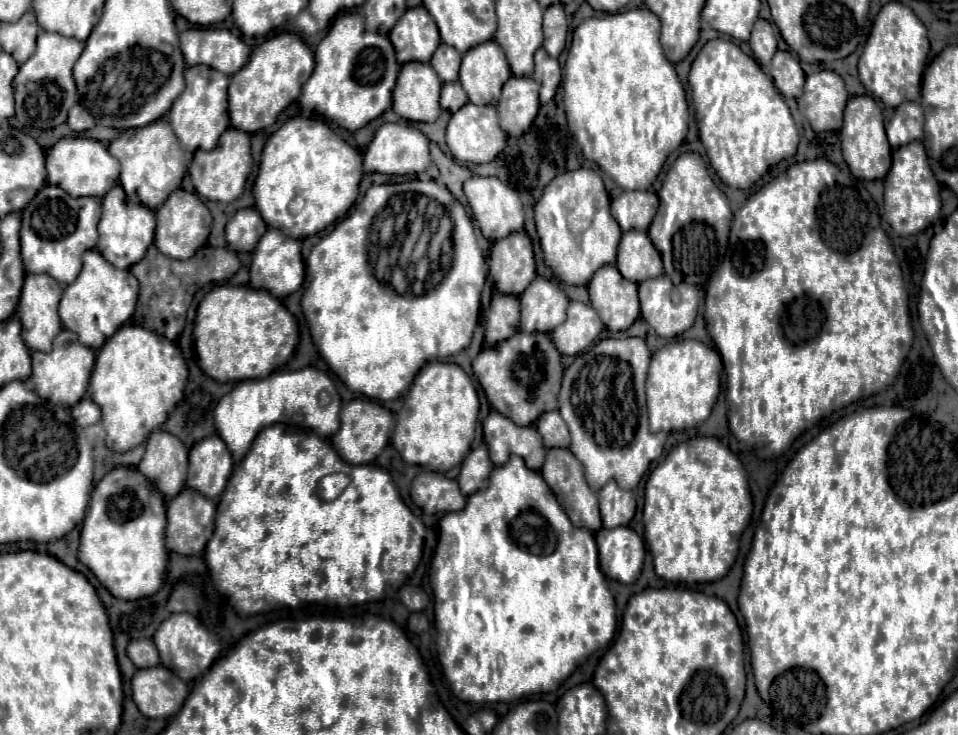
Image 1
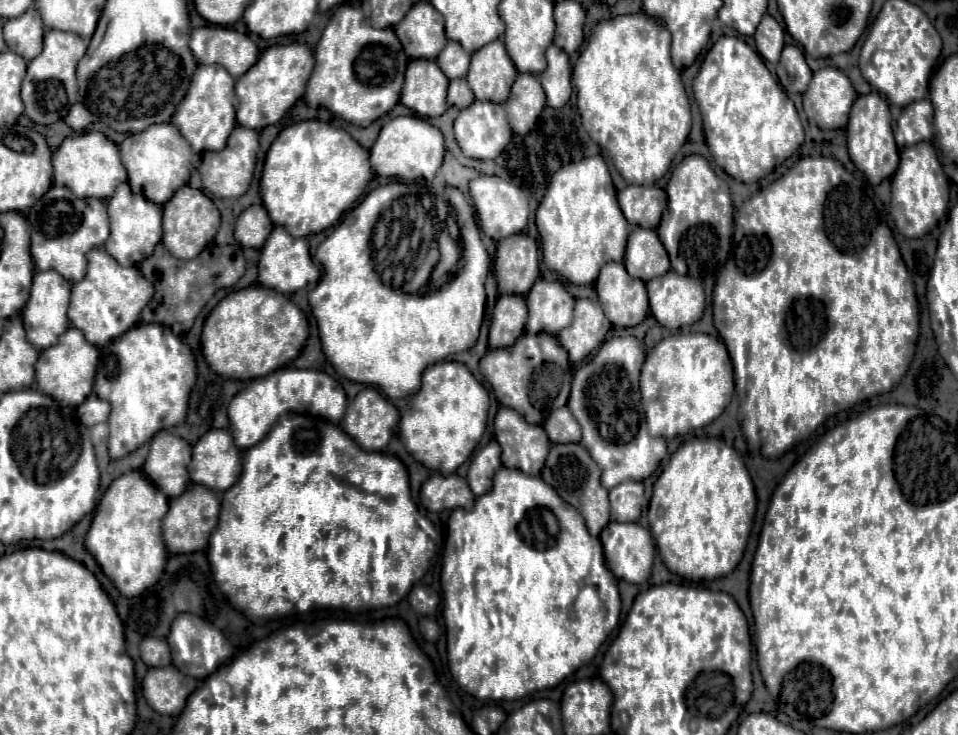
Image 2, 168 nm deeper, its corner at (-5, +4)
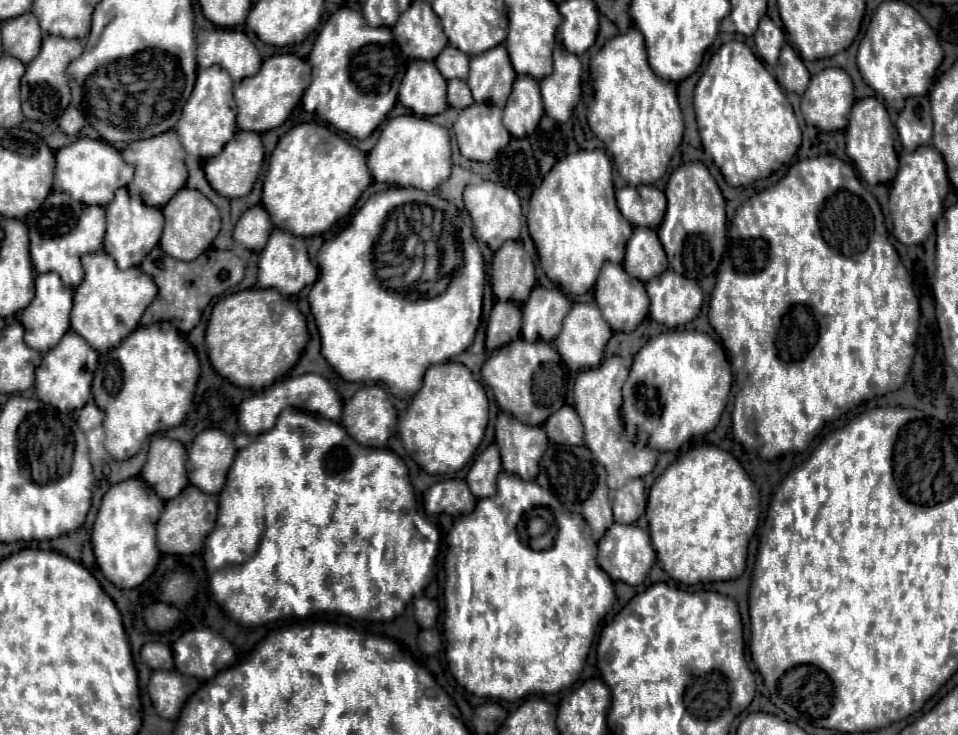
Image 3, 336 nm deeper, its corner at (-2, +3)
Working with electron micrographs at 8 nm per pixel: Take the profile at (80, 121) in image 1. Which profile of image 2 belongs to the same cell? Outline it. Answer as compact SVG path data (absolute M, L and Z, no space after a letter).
M75 103L69 109L69 115L65 117L65 123L73 129L73 131L85 131L91 123L93 123L93 115L91 111L83 105L83 103Z

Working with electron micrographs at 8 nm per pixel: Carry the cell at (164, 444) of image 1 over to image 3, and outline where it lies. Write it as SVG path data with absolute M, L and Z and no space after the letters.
M156 436L150 442L148 460L142 468L142 480L148 482L162 500L172 500L188 484L186 448L178 440Z

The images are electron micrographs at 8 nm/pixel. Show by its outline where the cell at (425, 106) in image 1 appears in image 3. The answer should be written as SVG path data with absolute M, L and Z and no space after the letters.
M412 60L400 84L398 102L418 116L434 116L448 108L446 78L432 62Z

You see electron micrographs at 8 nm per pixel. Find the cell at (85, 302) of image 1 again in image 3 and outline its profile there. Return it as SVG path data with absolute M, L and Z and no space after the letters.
M94 252L82 256L84 280L74 290L74 308L70 318L70 328L78 332L94 350L106 352L118 346L140 322L144 310L156 298L156 284L138 266L120 270L112 256L106 252Z

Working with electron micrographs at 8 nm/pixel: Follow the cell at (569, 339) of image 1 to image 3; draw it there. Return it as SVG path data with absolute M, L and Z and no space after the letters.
M574 304L570 314L566 316L566 320L562 322L562 332L554 340L554 346L556 346L558 354L562 356L562 362L570 370L598 368L598 364L604 358L604 348L606 348L606 342L610 340L610 336L612 336L612 330L604 322L600 308L596 304Z

